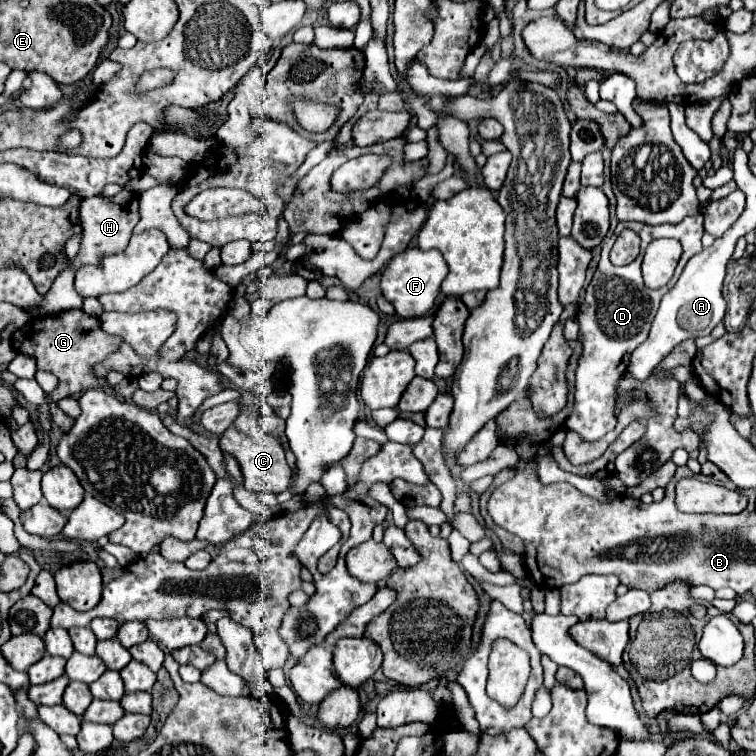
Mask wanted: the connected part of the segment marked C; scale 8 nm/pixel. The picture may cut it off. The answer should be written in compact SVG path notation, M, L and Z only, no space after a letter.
M230 427L230 429L226 429L226 433L220 435L220 449L238 459L240 469L244 473L244 487L248 491L268 491L268 493L276 495L290 487L292 469L288 467L288 463L284 459L284 449L276 437L272 437L272 435L250 437L246 433L240 433L236 427Z

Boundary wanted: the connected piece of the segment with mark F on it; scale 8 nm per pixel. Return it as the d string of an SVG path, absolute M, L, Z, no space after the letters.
M408 247L406 251L398 253L398 257L392 257L392 261L386 265L386 269L382 271L382 295L394 305L396 313L404 319L412 319L412 317L422 317L426 315L438 297L438 285L442 281L438 281L440 277L444 279L448 273L448 265L442 257L442 253L438 253L436 249L430 251L422 251L418 247Z

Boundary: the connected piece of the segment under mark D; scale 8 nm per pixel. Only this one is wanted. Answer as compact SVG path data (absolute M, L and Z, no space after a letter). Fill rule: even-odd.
M612 241L602 247L598 269L586 289L584 301L580 303L576 315L582 335L582 355L578 359L578 369L576 369L574 407L570 417L566 419L566 427L578 433L584 441L596 441L614 429L616 387L626 371L626 355L630 355L642 341L646 341L658 303L662 295L668 291L668 285L658 291L648 291L644 287L640 273L642 251L634 263L616 267L608 259L610 247Z

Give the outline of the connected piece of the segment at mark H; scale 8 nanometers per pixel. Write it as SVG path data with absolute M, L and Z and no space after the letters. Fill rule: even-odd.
M88 197L80 201L80 221L82 221L82 229L84 229L84 237L82 237L82 249L74 259L74 269L78 269L80 265L86 263L98 263L100 257L104 255L112 255L112 253L120 253L126 249L128 239L132 235L134 225L138 223L138 211L134 207L120 207L114 199L110 197Z

